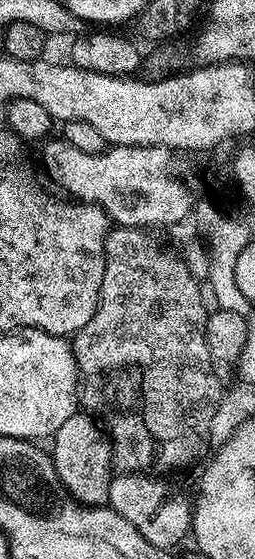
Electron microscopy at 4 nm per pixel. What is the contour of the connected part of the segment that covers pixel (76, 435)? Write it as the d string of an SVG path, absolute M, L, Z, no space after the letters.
M78 412L59 428L51 439L51 457L61 483L74 498L85 504L101 504L108 499L109 485L115 477L113 464L113 443L110 435L97 427L97 422L89 414Z

